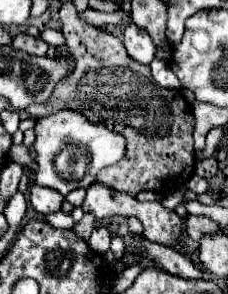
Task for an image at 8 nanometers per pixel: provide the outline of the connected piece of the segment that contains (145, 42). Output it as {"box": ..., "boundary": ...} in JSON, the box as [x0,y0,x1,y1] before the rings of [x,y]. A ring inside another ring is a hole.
{"box":[124,23,156,65],"boundary":[[[130,23],[124,29],[124,47],[126,47],[128,55],[132,55],[132,59],[136,59],[138,63],[150,65],[154,59],[156,45],[152,43],[150,35],[144,29],[136,27],[134,23]]]}

